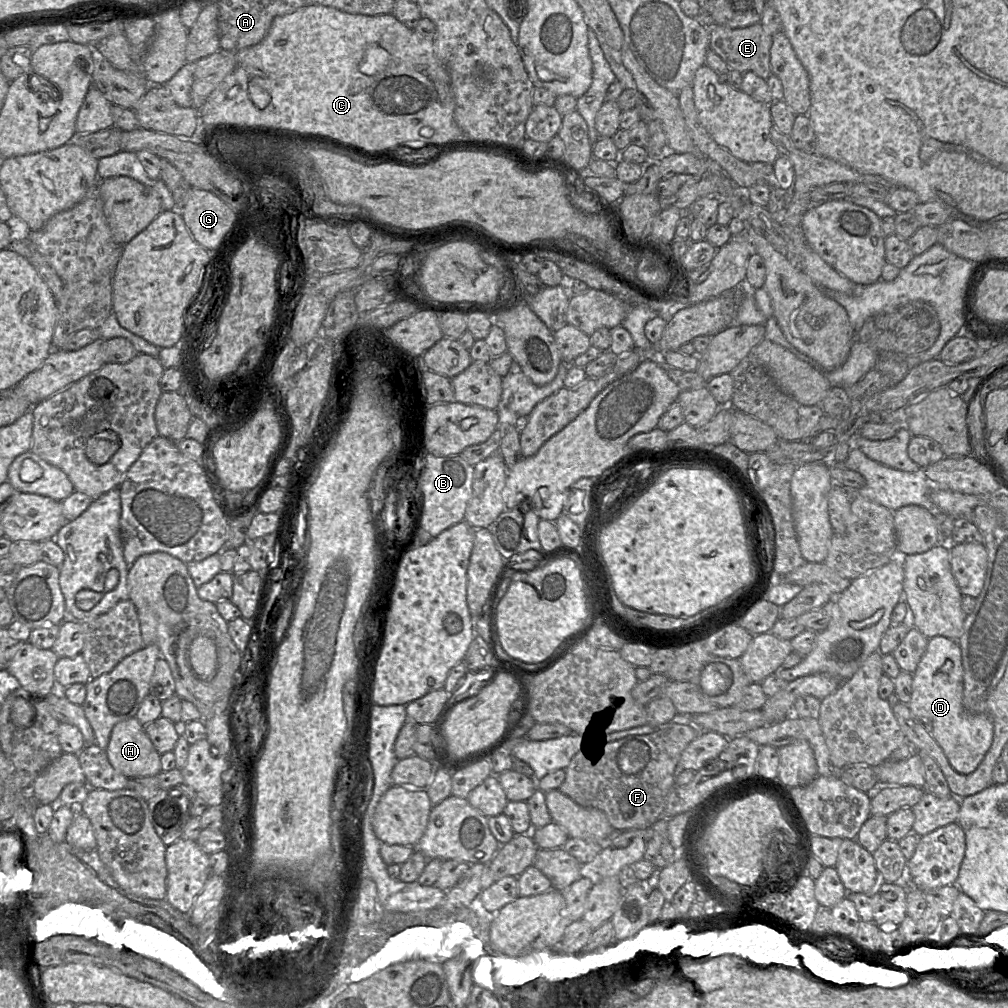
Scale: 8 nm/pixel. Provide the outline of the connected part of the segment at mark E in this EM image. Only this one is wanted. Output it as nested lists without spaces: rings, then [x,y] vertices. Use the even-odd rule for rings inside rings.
[[[761,22],[744,28],[721,25],[710,28],[710,49],[719,55],[730,69],[741,73],[752,71],[765,80],[772,74],[772,40],[773,37],[765,32]]]

